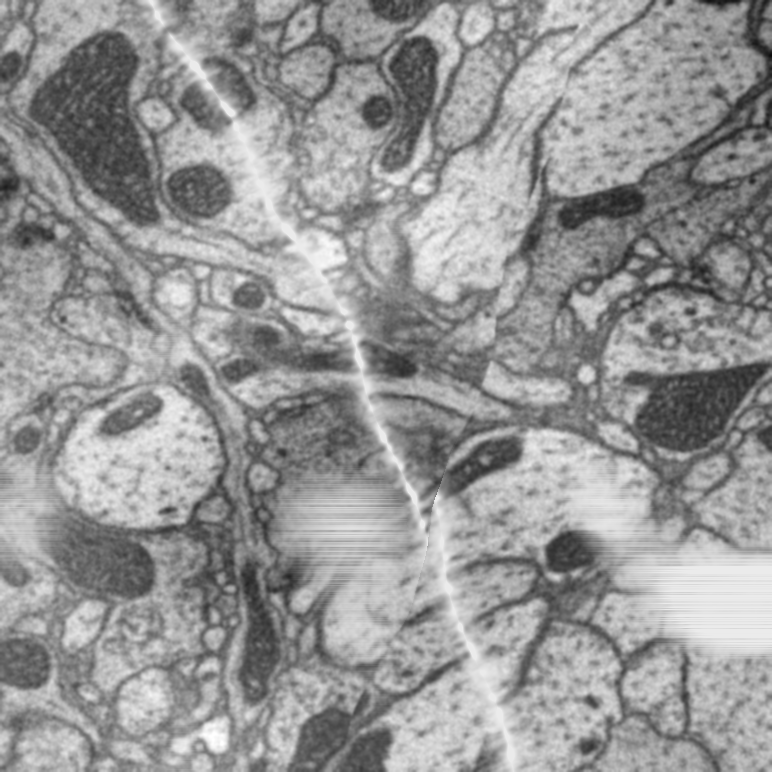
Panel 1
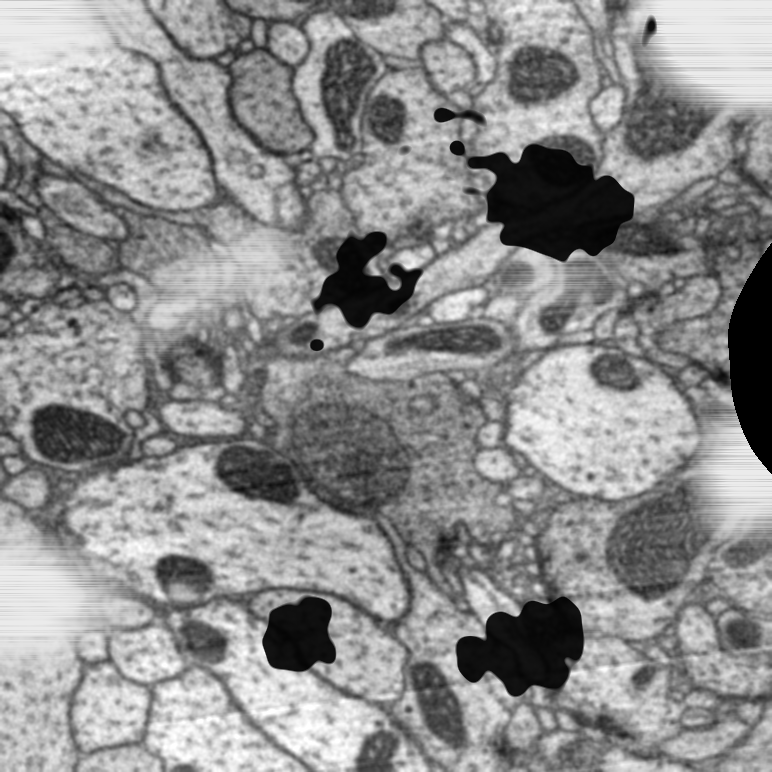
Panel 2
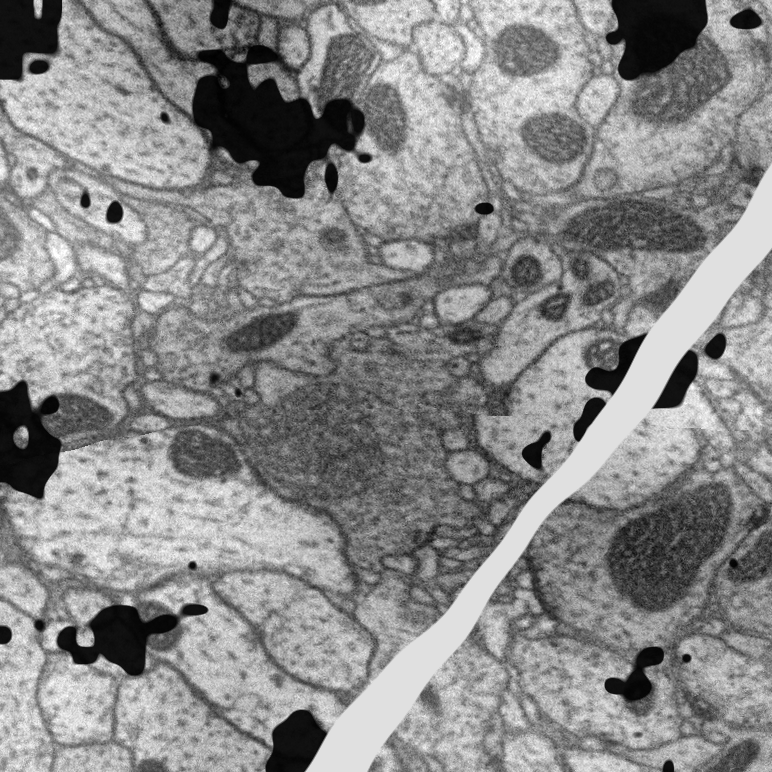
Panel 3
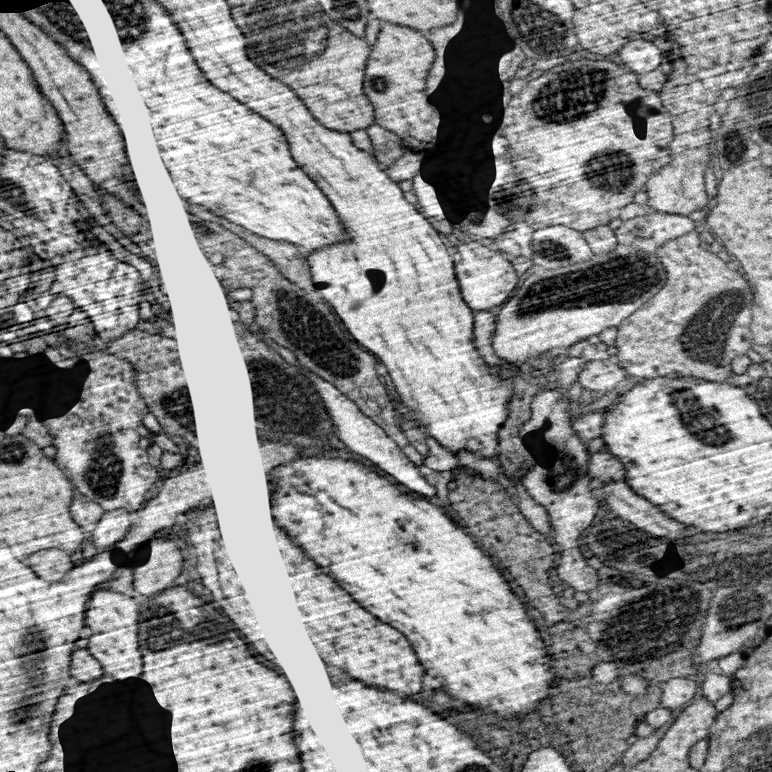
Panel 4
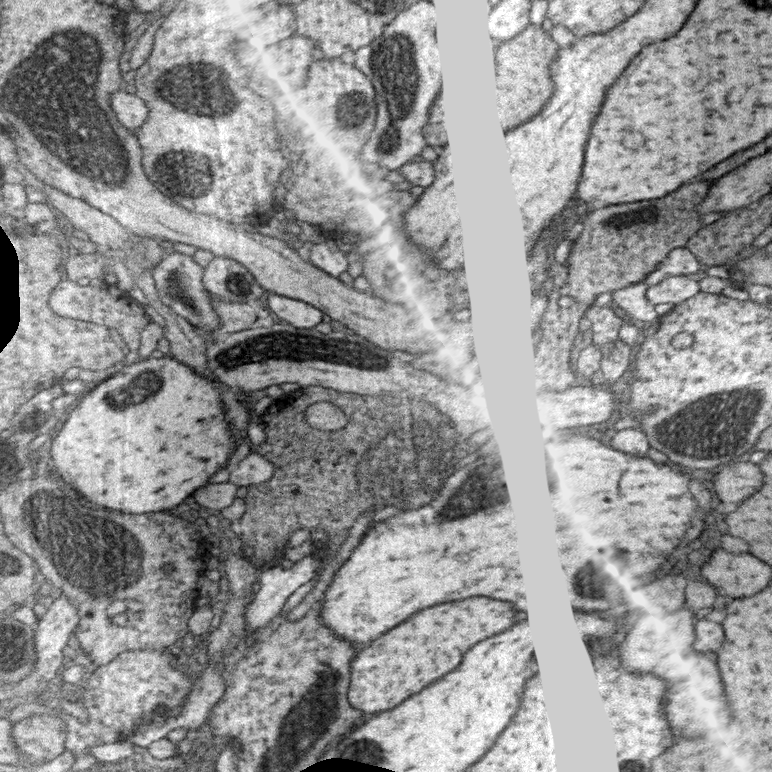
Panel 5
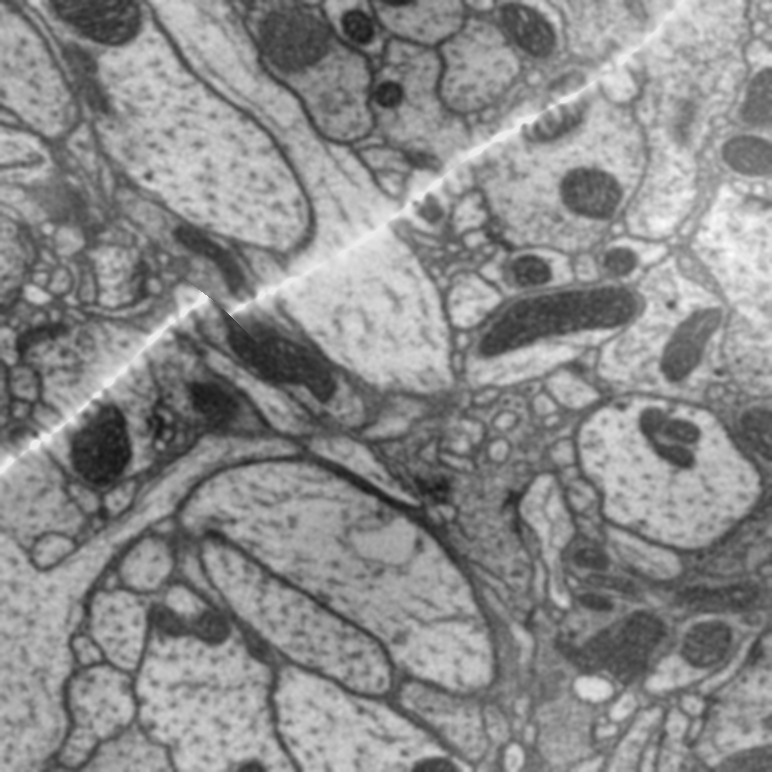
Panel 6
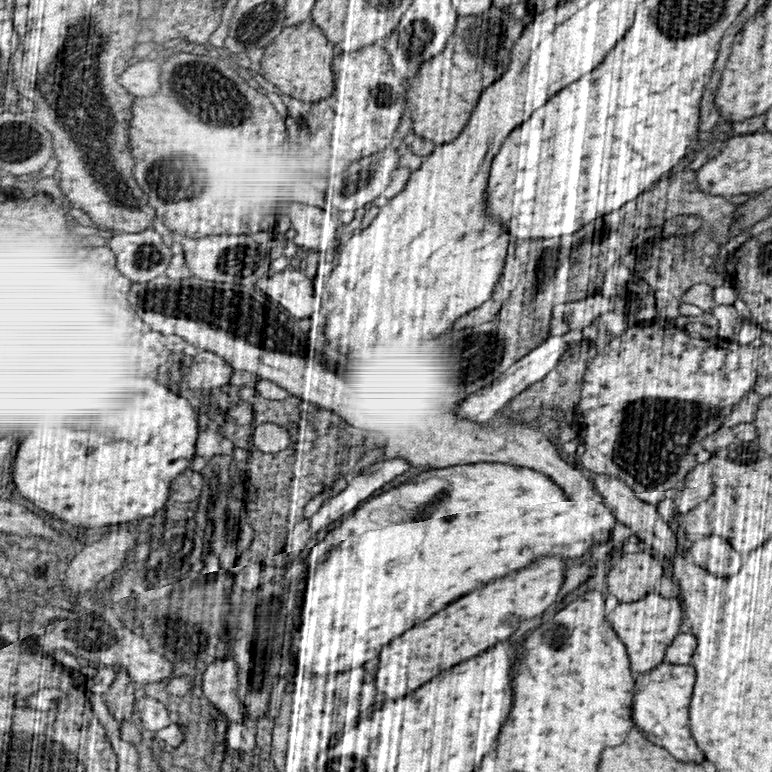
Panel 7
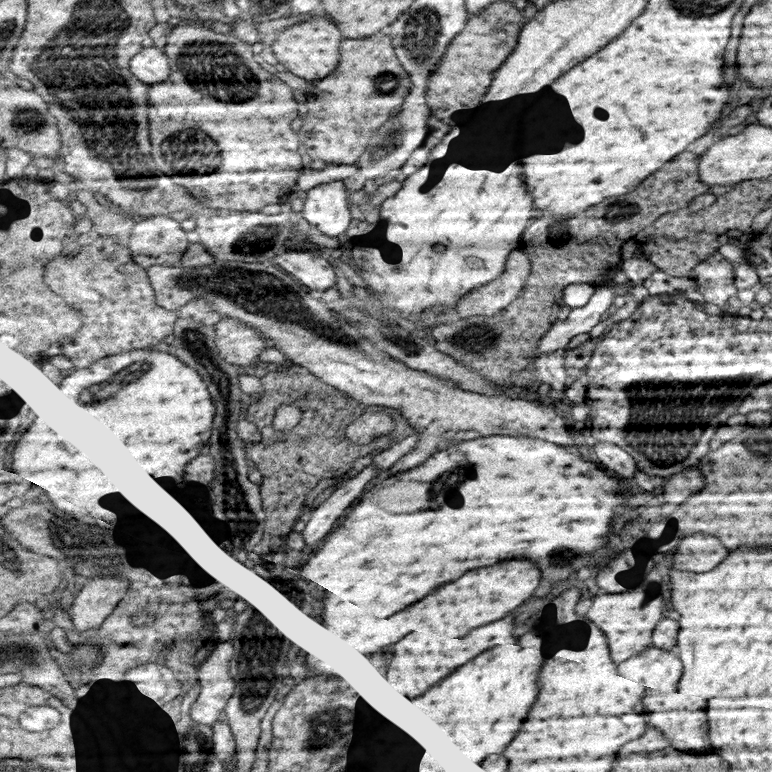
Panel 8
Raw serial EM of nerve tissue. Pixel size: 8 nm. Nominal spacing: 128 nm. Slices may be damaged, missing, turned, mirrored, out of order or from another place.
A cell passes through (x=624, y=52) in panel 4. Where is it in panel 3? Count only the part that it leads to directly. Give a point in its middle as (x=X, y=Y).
(x=600, y=91)

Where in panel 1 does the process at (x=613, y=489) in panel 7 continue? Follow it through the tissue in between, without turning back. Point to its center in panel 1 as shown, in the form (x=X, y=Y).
(x=615, y=433)

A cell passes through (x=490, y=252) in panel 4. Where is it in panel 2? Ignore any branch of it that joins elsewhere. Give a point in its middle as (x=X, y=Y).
(x=454, y=307)

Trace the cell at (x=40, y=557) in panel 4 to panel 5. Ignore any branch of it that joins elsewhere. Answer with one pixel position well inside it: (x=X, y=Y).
(x=732, y=577)

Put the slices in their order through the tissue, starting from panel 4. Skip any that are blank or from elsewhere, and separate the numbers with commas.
4, 6, 7, 8, 1, 5, 2, 3

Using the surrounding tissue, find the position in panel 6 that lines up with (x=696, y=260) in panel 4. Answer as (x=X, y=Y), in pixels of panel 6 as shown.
(x=678, y=283)

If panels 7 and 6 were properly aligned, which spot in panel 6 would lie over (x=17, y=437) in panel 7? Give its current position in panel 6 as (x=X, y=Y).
(x=744, y=448)

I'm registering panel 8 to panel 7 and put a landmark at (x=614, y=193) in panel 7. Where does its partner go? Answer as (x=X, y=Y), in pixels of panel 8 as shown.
(x=621, y=173)

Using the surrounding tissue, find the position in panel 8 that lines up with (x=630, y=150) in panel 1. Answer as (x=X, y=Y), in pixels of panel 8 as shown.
(x=623, y=159)

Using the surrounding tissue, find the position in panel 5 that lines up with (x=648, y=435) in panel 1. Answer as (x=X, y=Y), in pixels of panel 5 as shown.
(x=662, y=449)

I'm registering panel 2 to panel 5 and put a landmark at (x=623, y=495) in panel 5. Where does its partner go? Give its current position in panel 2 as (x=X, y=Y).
(x=162, y=504)

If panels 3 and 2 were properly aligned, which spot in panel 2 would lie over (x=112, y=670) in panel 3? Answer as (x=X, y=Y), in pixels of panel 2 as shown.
(x=142, y=678)

